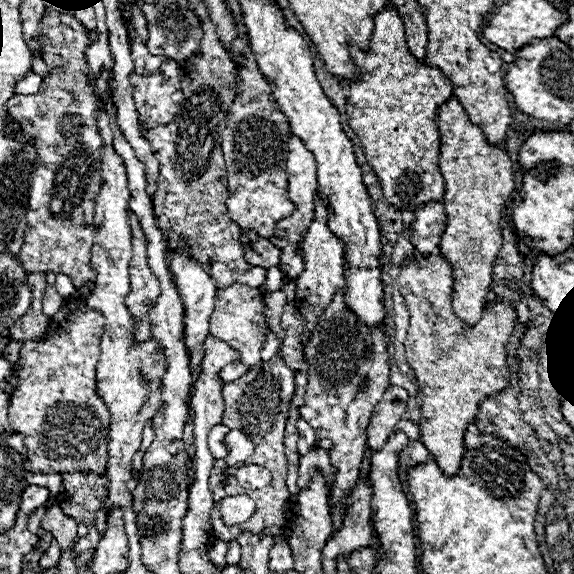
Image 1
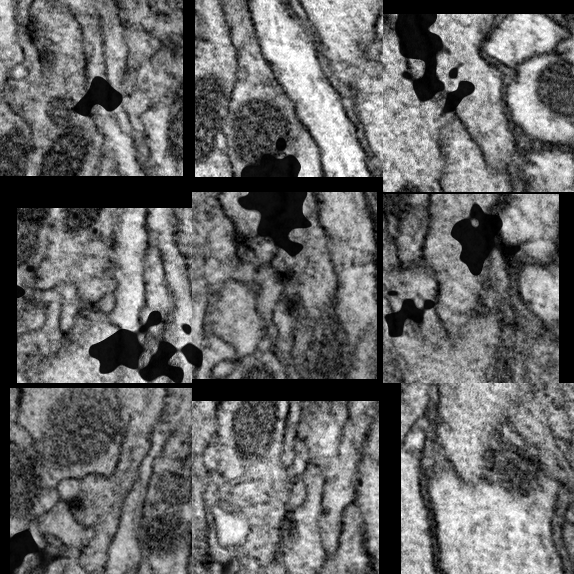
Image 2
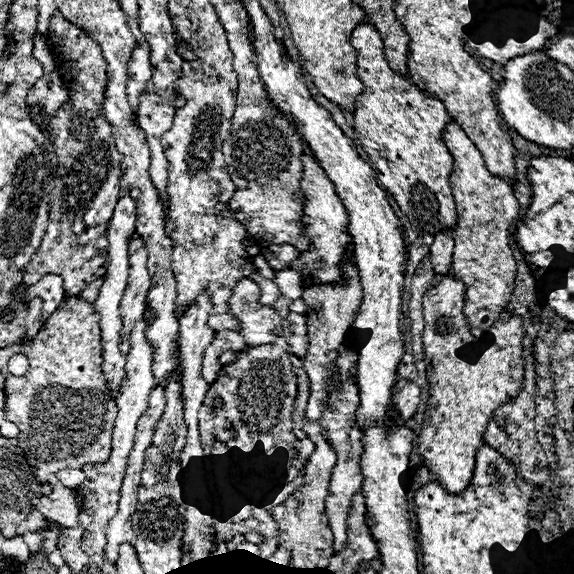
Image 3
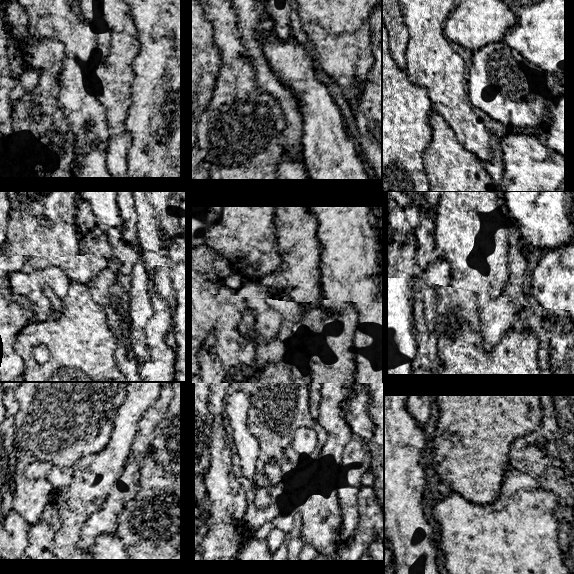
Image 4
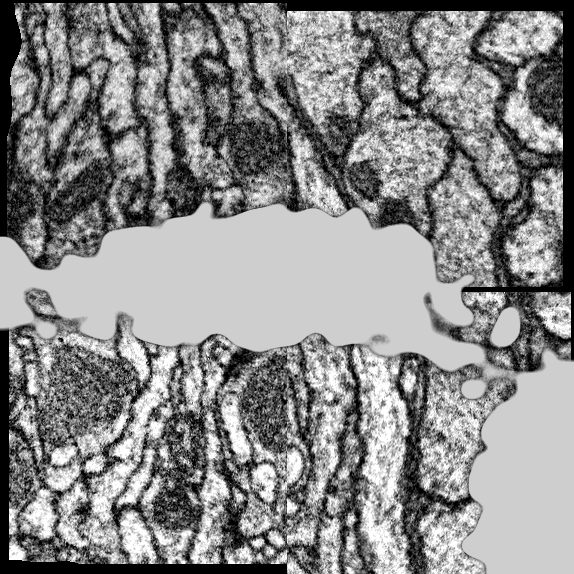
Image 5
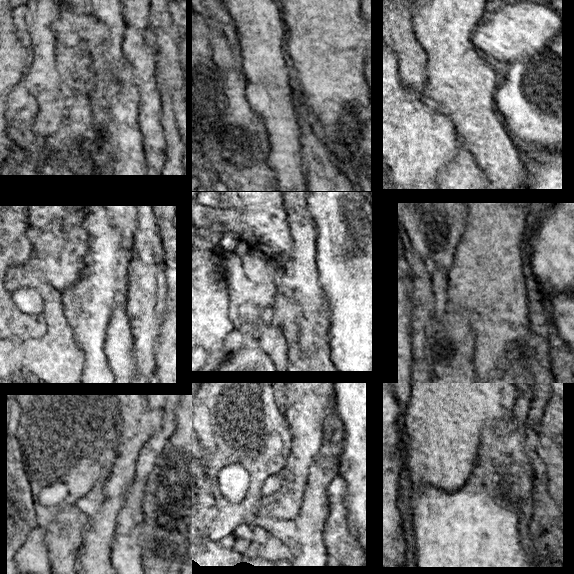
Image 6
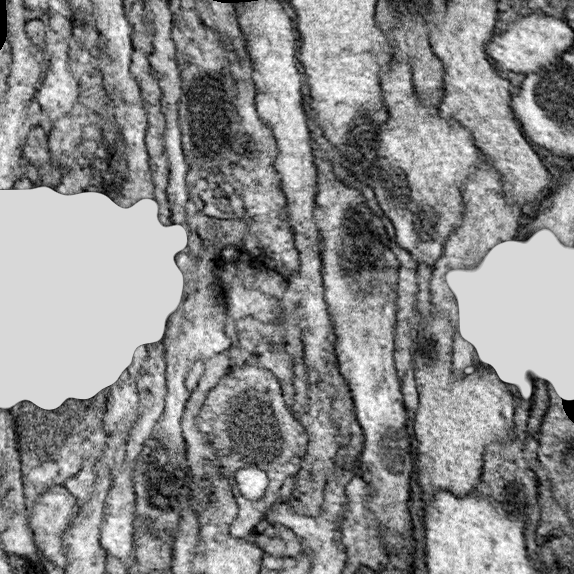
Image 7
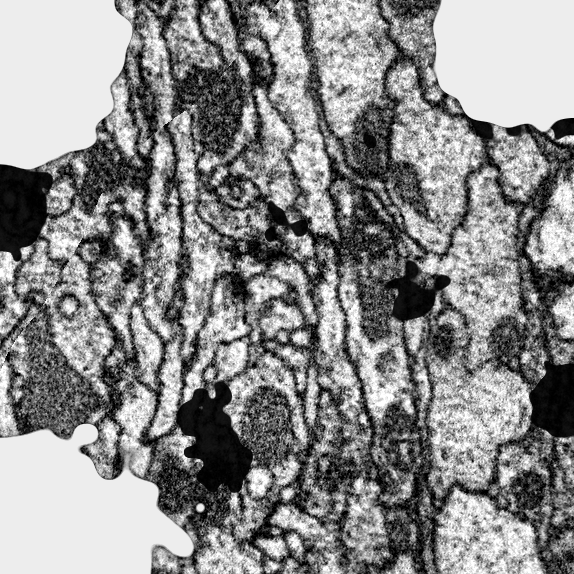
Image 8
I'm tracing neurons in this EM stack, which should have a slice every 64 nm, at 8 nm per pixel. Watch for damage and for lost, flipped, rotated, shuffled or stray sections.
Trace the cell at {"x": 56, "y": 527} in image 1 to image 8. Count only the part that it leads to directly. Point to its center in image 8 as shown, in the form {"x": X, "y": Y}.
{"x": 61, "y": 358}

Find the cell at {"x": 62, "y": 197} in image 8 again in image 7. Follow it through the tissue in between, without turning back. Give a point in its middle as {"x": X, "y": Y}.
{"x": 76, "y": 176}

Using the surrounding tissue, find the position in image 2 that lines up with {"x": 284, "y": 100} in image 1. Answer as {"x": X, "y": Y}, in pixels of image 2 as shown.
{"x": 288, "y": 85}

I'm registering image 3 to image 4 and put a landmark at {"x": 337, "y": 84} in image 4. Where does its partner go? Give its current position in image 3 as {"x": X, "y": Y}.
{"x": 334, "y": 111}

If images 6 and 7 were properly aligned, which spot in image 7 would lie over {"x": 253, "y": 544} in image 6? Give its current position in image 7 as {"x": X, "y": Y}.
{"x": 274, "y": 540}

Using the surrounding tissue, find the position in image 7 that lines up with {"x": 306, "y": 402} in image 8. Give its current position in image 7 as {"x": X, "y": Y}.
{"x": 295, "y": 411}

